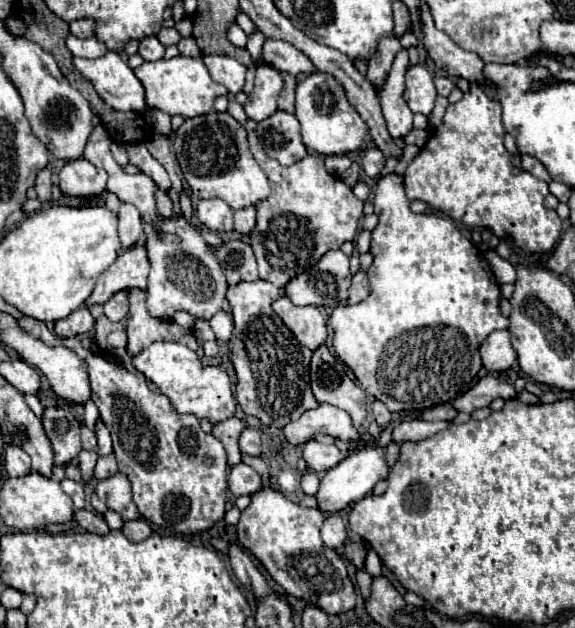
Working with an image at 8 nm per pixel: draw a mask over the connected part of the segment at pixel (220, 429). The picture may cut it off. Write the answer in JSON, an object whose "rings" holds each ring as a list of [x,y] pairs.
{"rings":[[[234,416],[234,418],[228,418],[228,420],[220,422],[220,424],[216,424],[214,430],[212,430],[212,436],[216,436],[224,444],[226,452],[228,452],[228,466],[230,468],[242,462],[240,450],[238,450],[238,434],[242,434],[242,430],[246,426],[248,426],[248,422],[244,418]]]}

